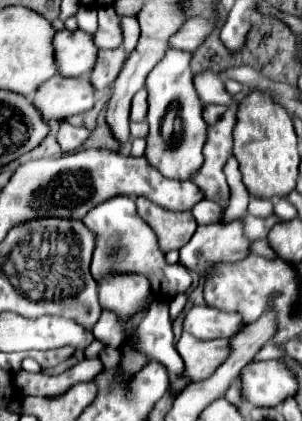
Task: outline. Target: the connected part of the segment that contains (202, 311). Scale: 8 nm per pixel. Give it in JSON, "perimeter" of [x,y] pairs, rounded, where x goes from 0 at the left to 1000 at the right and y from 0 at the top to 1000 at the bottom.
{"perimeter":[[[642,724],[616,748],[603,781],[656,805],[722,805],[762,800],[808,777],[788,743],[748,743],[689,724]]]}

